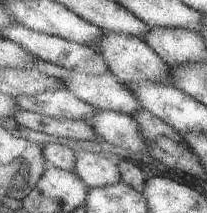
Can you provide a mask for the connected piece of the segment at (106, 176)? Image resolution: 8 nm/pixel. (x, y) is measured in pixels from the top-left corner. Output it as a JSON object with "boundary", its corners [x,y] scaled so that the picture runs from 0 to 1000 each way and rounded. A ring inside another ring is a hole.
{"boundary":[[[382,709],[367,714],[367,808],[435,883],[556,869],[589,845],[570,765],[546,765],[488,718]]]}

